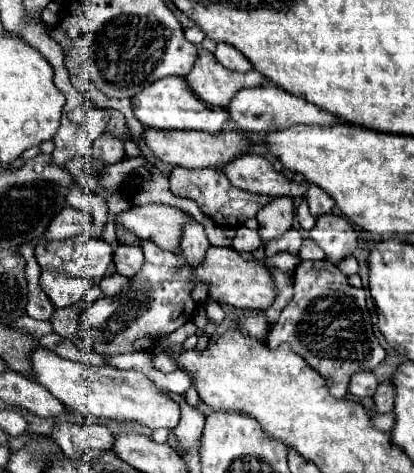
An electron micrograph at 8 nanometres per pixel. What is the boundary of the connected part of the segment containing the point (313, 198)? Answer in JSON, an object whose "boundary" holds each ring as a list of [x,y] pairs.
{"boundary":[[[309,185],[309,191],[307,191],[307,201],[309,201],[309,207],[311,207],[311,213],[313,217],[319,217],[323,213],[329,213],[333,211],[333,205],[335,201],[317,185]]]}

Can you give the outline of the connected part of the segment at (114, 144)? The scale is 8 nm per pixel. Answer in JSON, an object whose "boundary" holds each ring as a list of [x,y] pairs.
{"boundary":[[[103,133],[99,139],[95,139],[95,145],[91,149],[91,155],[95,159],[107,161],[107,163],[117,163],[125,157],[125,149],[123,149],[123,141],[119,137],[113,137],[111,133]]]}

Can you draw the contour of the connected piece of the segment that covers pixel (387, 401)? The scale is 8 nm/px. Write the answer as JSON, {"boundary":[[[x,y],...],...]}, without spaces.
{"boundary":[[[383,381],[375,393],[375,413],[389,413],[395,407],[395,387],[393,381]]]}

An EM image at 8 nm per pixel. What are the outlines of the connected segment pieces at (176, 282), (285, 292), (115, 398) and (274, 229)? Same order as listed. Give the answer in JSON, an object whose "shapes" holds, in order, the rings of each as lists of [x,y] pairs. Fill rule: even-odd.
{"shapes":[[[[139,239],[145,263],[139,273],[129,279],[129,285],[115,297],[97,299],[89,309],[81,315],[81,337],[73,343],[81,349],[91,349],[99,355],[115,355],[127,351],[145,351],[153,339],[165,337],[193,319],[193,309],[197,303],[191,293],[195,289],[195,281],[191,277],[189,265],[185,265],[183,257],[163,251],[155,247],[155,243],[147,239]],[[87,339],[89,345],[81,345]]],[[[273,267],[273,269],[271,269],[271,275],[273,275],[273,279],[275,279],[275,287],[277,287],[277,291],[279,291],[279,297],[275,299],[275,305],[271,305],[269,311],[265,311],[265,315],[267,315],[267,319],[269,319],[269,329],[271,329],[271,325],[277,321],[279,313],[283,311],[283,307],[285,307],[285,305],[291,301],[291,297],[293,297],[293,271],[281,271],[281,269]]],[[[37,349],[31,357],[35,381],[49,389],[73,413],[113,419],[117,423],[139,423],[149,429],[175,429],[181,419],[181,407],[167,393],[161,393],[143,373],[119,371],[113,367],[93,367],[63,359],[47,349]]],[[[291,197],[271,199],[271,201],[257,213],[259,233],[261,233],[263,241],[267,243],[267,241],[279,237],[281,233],[285,233],[287,229],[291,229],[293,217],[295,217],[295,203],[293,203]]]]}

